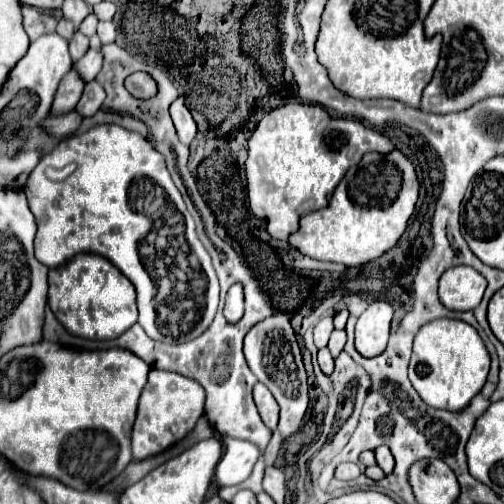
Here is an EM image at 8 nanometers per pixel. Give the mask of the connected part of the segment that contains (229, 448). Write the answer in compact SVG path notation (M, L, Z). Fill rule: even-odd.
M222 437L224 443L224 457L220 457L214 469L214 481L218 487L238 485L248 479L252 467L258 459L258 447L250 441Z

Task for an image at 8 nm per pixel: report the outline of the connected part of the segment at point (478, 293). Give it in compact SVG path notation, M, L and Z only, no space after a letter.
M450 267L440 277L440 301L448 309L472 311L482 301L486 279L472 267Z

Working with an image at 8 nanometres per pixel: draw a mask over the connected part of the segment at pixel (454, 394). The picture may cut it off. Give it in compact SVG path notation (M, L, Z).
M434 319L416 333L408 379L422 401L436 409L460 411L486 383L490 369L488 351L476 329L458 319Z

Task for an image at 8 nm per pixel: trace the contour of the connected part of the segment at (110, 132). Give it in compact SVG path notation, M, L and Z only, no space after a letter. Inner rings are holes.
M98 125L92 127L86 133L70 135L62 139L50 153L46 153L40 163L34 167L34 171L28 177L28 183L24 187L24 193L28 197L30 209L36 217L38 233L34 239L34 249L36 249L36 259L44 263L48 269L56 269L66 265L70 257L78 253L98 253L100 257L106 257L116 265L136 287L138 293L138 323L146 331L148 337L156 341L164 341L166 337L158 331L156 327L156 303L154 303L154 283L150 275L146 273L140 257L138 257L138 243L148 235L152 229L152 221L142 215L142 205L146 187L138 187L140 179L150 179L158 187L162 187L168 195L168 199L174 203L174 207L182 213L184 217L184 227L186 227L186 241L190 243L192 253L196 255L202 273L208 279L208 289L206 289L206 307L202 311L202 319L198 323L198 333L194 337L202 335L208 325L212 323L216 309L218 309L218 277L214 273L212 261L208 251L202 247L202 243L196 237L194 231L194 221L190 213L184 207L182 195L176 189L174 181L170 179L170 173L166 169L164 157L146 141L146 137L126 131L120 125ZM66 163L76 163L76 171L66 179L66 181L50 181L44 171L46 167L58 167L62 169ZM136 183L136 193L130 195L128 203L128 191Z

